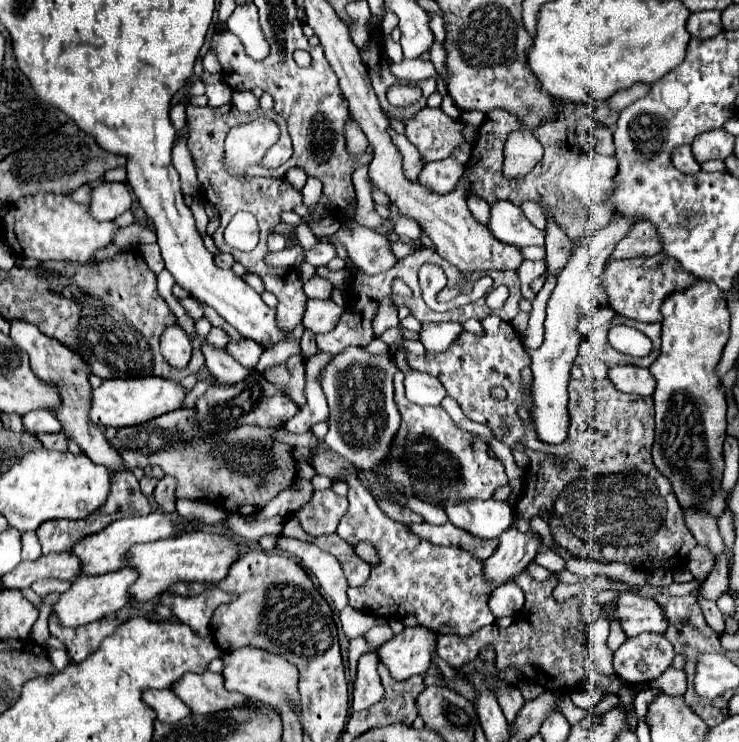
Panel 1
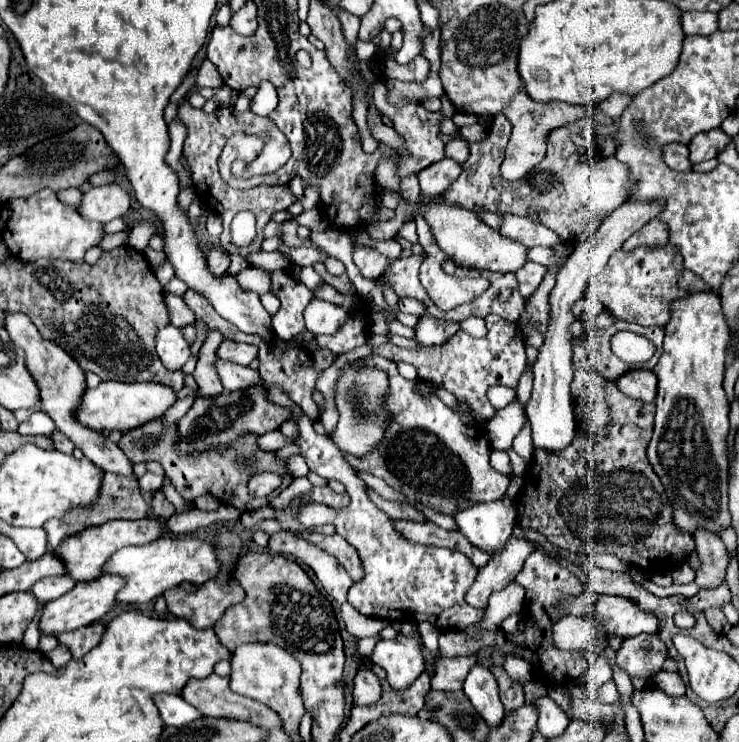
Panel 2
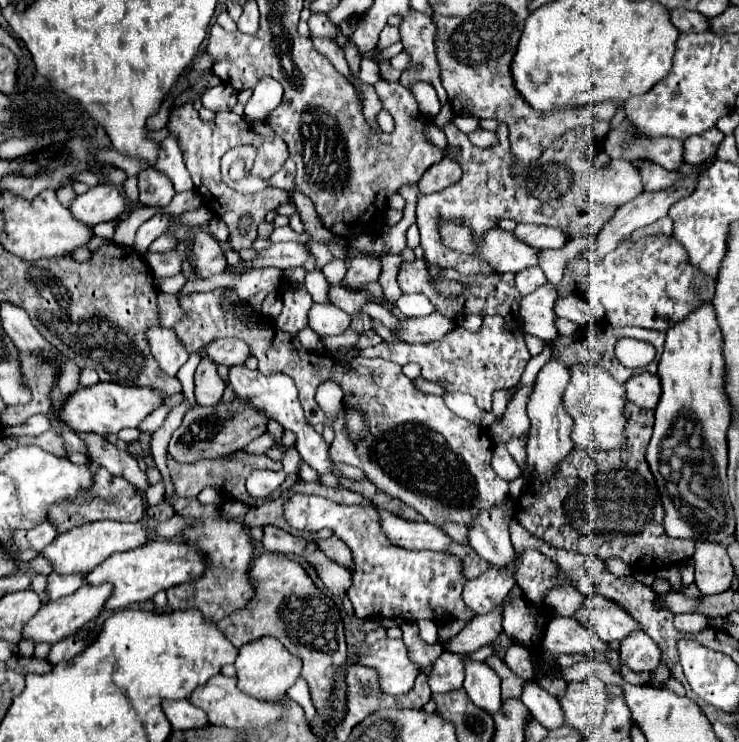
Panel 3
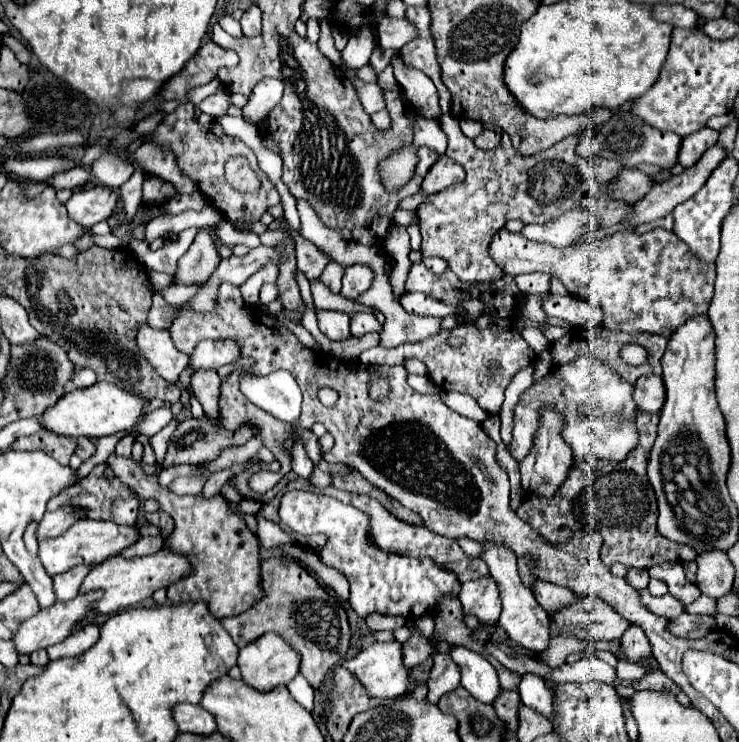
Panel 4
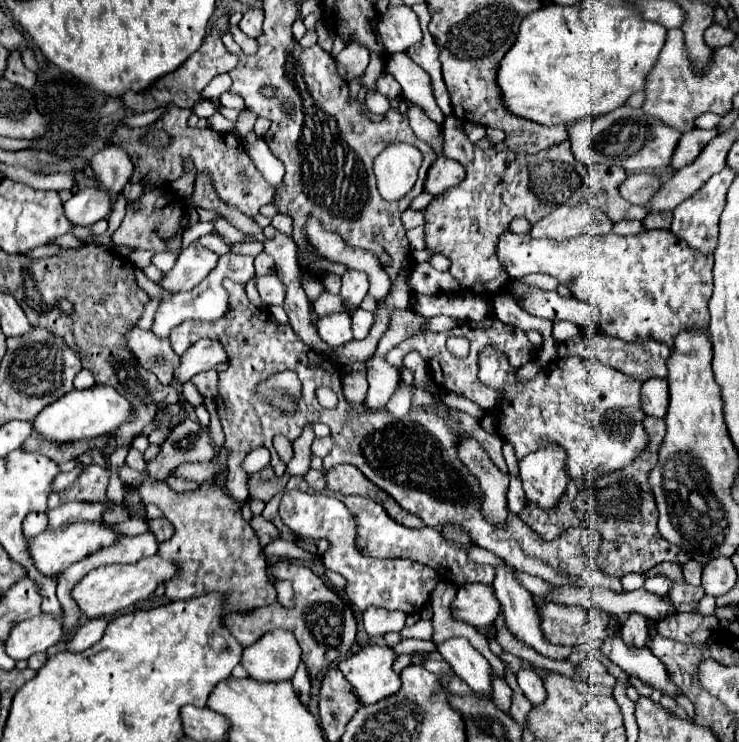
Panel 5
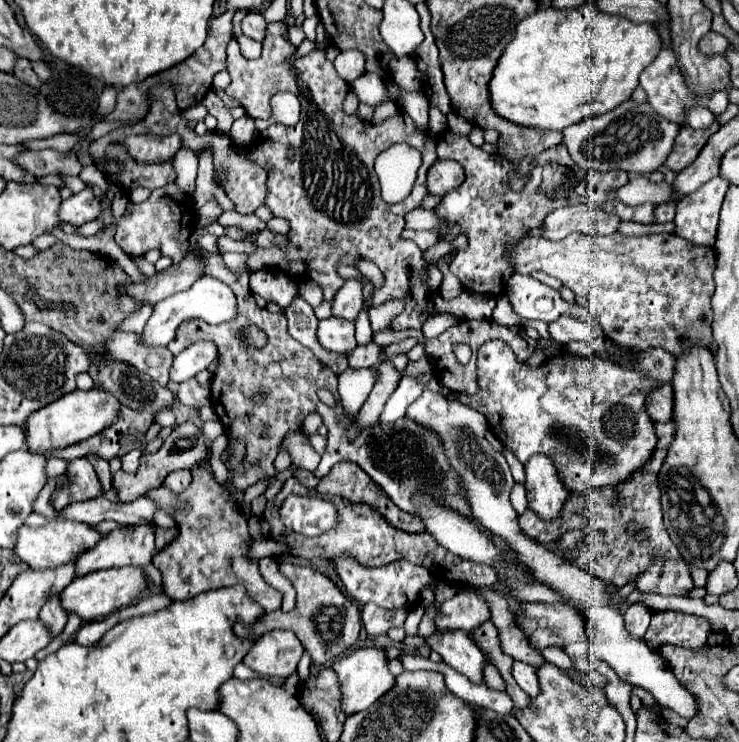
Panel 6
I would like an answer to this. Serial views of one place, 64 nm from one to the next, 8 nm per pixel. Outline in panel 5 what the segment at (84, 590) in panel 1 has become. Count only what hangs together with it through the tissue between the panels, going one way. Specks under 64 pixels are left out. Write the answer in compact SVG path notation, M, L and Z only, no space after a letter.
M42 612L12 628L6 640L6 652L14 660L30 658L36 652L46 652L46 648L58 644L62 636L64 636L64 612L60 614Z

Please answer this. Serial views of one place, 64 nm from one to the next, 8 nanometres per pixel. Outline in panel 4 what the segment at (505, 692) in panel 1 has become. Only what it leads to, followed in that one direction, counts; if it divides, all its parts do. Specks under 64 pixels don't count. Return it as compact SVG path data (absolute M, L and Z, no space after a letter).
M486 656L486 660L498 670L498 678L500 678L500 684L504 690L518 690L518 684L520 684L520 674L508 670L506 666L502 666L494 656Z

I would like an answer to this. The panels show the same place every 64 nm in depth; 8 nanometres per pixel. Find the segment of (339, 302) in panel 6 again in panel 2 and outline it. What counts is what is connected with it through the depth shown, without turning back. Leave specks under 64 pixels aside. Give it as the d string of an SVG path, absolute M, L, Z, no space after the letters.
M354 244L352 252L354 252L354 264L360 268L360 274L364 278L378 278L378 276L382 276L384 270L390 264L390 258L384 256L384 254L380 254L372 246Z

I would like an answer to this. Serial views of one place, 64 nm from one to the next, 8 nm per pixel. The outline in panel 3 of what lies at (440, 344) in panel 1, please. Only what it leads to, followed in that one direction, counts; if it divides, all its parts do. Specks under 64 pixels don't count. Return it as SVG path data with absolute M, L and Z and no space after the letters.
M428 314L428 316L420 316L420 318L408 318L406 322L402 322L402 332L396 332L398 338L402 338L404 342L436 342L440 338L444 338L450 330L456 328L456 322L448 320L446 316L440 314Z

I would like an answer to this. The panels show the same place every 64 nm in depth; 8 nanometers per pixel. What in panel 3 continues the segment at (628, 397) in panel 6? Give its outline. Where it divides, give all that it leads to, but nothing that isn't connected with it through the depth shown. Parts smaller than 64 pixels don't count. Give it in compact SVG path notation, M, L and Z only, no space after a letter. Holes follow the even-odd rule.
M576 364L570 368L570 384L564 392L564 404L574 418L574 430L572 440L576 448L590 448L590 450L612 450L620 448L624 444L624 420L622 406L626 402L624 386L612 380L608 372L596 366L582 366ZM518 436L508 442L508 452L516 460L520 470L524 470L524 466L526 466L526 450L524 450L524 442Z

